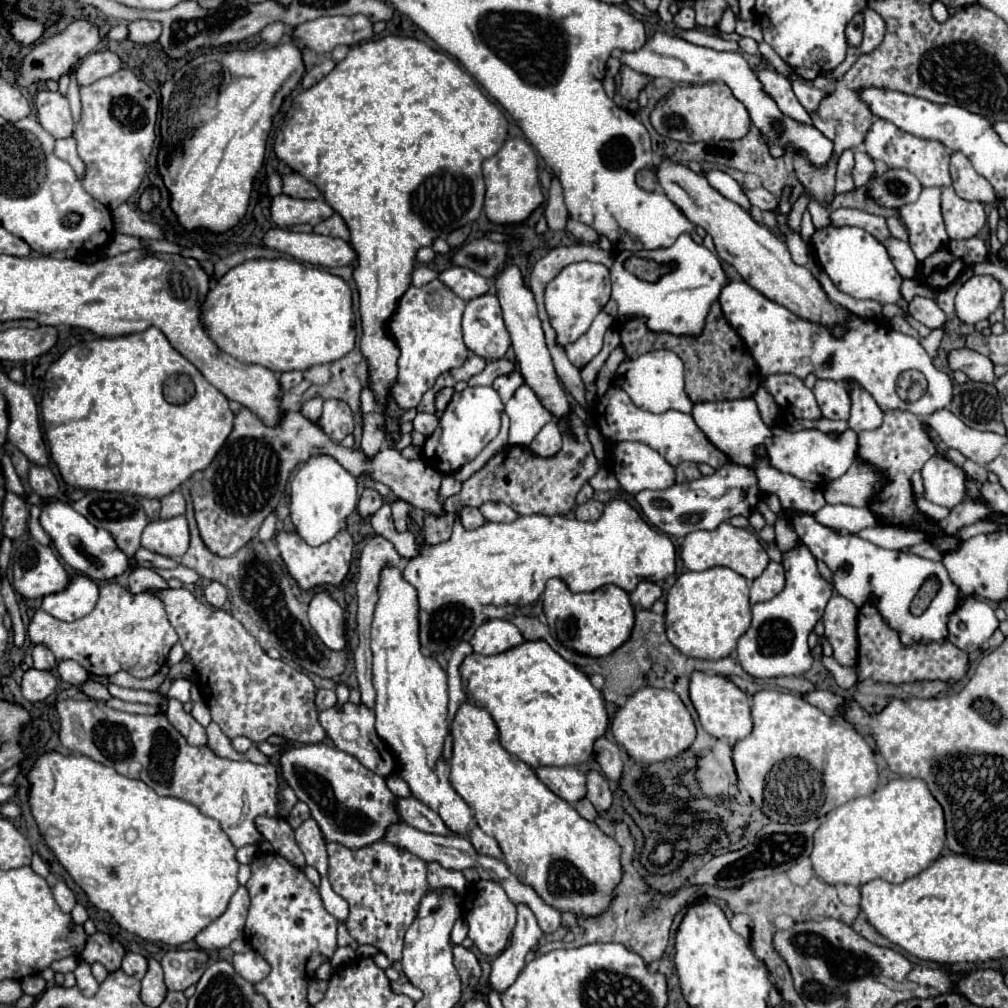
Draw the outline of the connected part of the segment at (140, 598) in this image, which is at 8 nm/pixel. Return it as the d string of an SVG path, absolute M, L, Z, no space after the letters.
M109 582L99 590L99 602L91 614L75 622L61 622L43 610L37 610L27 626L31 644L47 646L57 662L75 660L93 676L113 676L121 670L135 678L151 678L169 656L173 644L179 642L177 632L167 620L163 602L149 592L129 594L117 582Z

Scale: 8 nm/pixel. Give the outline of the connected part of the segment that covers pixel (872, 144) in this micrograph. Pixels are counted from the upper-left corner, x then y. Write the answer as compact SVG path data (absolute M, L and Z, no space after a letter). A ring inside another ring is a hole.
M875 118L871 124L867 136L865 136L865 152L873 160L885 162L889 168L905 168L911 174L919 178L923 186L951 186L951 176L949 176L949 150L943 146L939 140L927 140L927 138L917 138L909 132L899 130L895 124L889 120Z

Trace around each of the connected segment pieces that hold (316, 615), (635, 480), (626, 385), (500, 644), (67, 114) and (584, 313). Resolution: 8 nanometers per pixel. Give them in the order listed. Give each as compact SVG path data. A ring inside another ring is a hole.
M319 592L313 596L309 604L309 622L329 650L339 652L347 646L345 614L341 606L331 600L329 592Z
M617 442L607 460L619 486L637 494L641 490L665 490L675 482L673 466L647 444Z
M653 350L635 360L623 360L611 378L611 386L623 388L635 406L641 410L651 410L653 414L663 414L667 410L689 414L693 408L693 402L683 390L683 362L671 350Z
M489 620L477 628L475 636L469 640L475 654L493 656L507 652L523 642L523 636L517 626L507 620Z
M41 90L35 98L37 118L39 124L53 136L53 138L71 138L73 136L73 116L69 110L69 102L59 92Z
M577 262L565 266L545 290L545 308L549 314L549 322L555 330L555 342L559 346L567 346L579 340L591 326L593 318L603 310L603 306L611 298L611 280L609 270L603 264L593 262Z

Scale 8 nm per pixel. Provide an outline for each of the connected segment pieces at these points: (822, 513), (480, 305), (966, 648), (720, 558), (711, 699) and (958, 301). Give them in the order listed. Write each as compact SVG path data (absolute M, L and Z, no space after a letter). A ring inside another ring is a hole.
M825 504L813 516L819 524L823 524L827 528L835 528L841 532L851 532L851 534L879 524L877 514L869 506L855 508L855 506L847 506L847 504L835 504L835 506Z
M483 294L467 302L463 314L463 340L471 352L487 362L505 356L511 340L495 294Z
M967 596L949 616L949 642L963 652L975 652L999 628L993 608L981 598Z
M723 522L719 528L711 532L703 532L703 530L691 532L681 546L681 560L689 570L697 570L697 572L709 570L715 566L725 566L735 570L749 582L759 578L759 574L763 574L763 570L767 568L767 562L771 562L765 546L759 542L759 538L753 532L745 528L735 528L729 522Z
M695 672L691 676L691 702L699 714L701 726L715 738L735 746L735 742L747 738L751 734L751 706L749 696L741 692L733 682L723 676L709 676L703 672Z
M973 276L967 280L955 298L955 312L963 324L977 324L993 314L1003 296L1003 286L991 276Z

